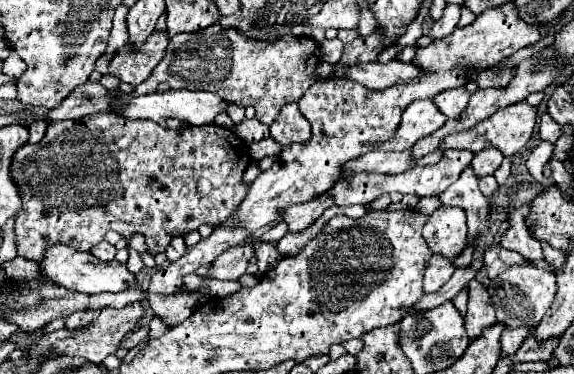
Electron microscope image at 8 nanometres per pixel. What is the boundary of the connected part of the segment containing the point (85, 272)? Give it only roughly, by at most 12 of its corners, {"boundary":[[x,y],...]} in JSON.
{"boundary":[[67,245],[45,251],[41,271],[79,293],[123,291],[137,277]]}

